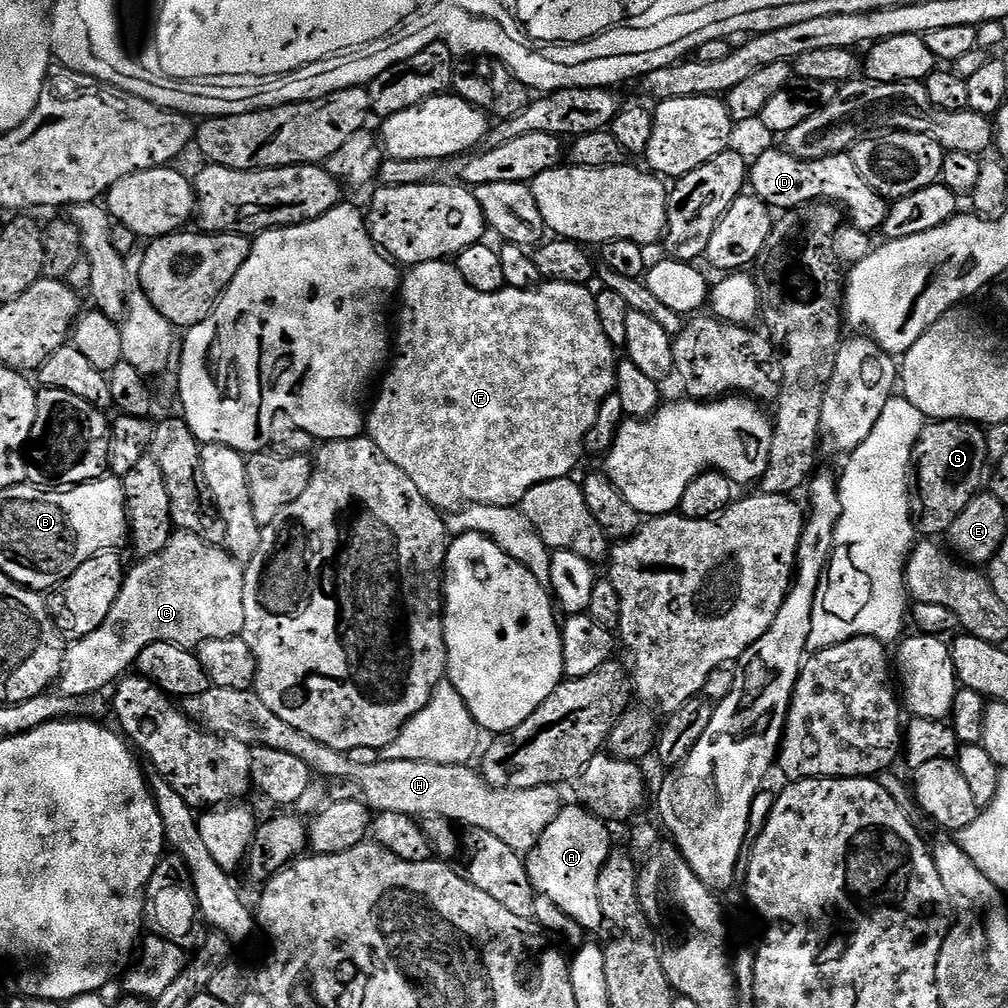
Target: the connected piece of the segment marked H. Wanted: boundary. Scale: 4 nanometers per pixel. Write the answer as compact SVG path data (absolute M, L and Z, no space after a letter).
M209 687L206 694L185 696L182 710L194 724L217 736L238 738L238 742L270 750L282 750L302 758L317 777L332 776L333 781L350 780L360 787L360 796L373 813L393 812L417 818L446 820L465 829L489 832L506 842L510 850L527 854L546 834L546 826L558 818L562 807L561 789L554 784L534 786L526 790L492 788L475 767L468 764L435 764L381 759L371 766L357 766L347 754L314 742L310 734L294 730L290 722L282 722L266 702L252 690L226 690Z

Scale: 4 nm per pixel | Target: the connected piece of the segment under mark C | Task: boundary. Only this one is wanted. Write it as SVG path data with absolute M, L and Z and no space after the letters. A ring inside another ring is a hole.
M177 531L157 556L146 556L136 563L140 564L127 569L124 585L110 614L106 614L106 622L94 634L67 645L58 679L58 690L63 696L103 693L103 688L115 685L135 665L138 654L154 642L170 642L195 650L207 640L243 633L244 568L223 547Z

